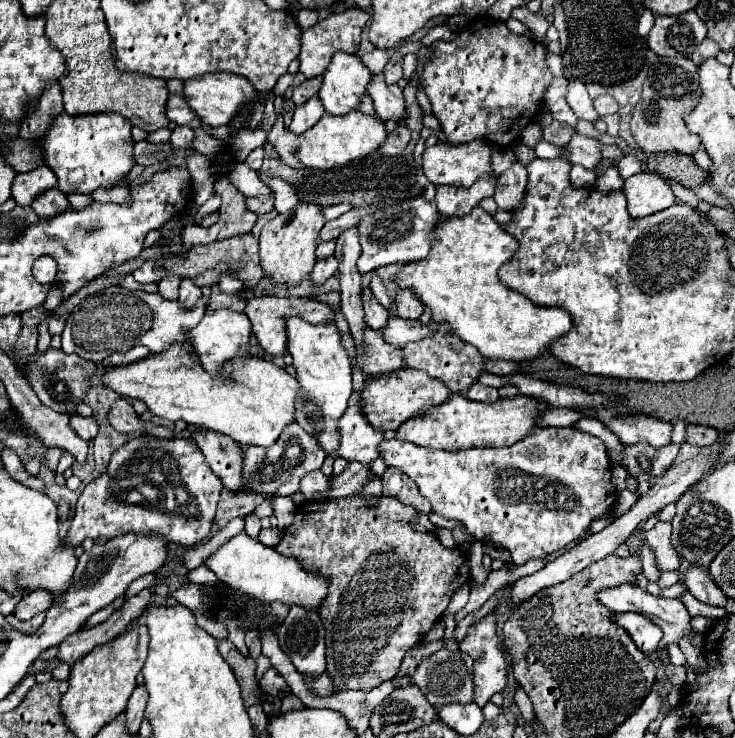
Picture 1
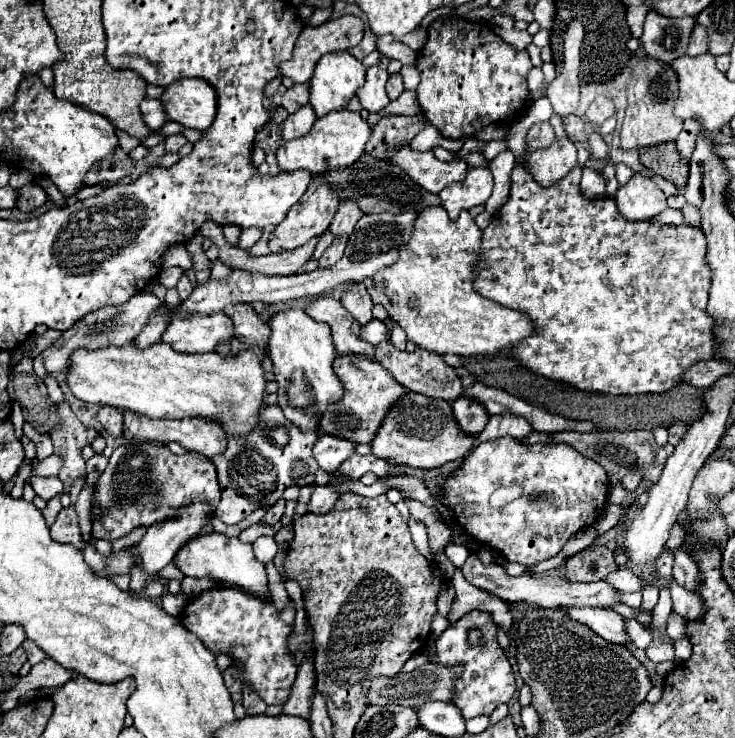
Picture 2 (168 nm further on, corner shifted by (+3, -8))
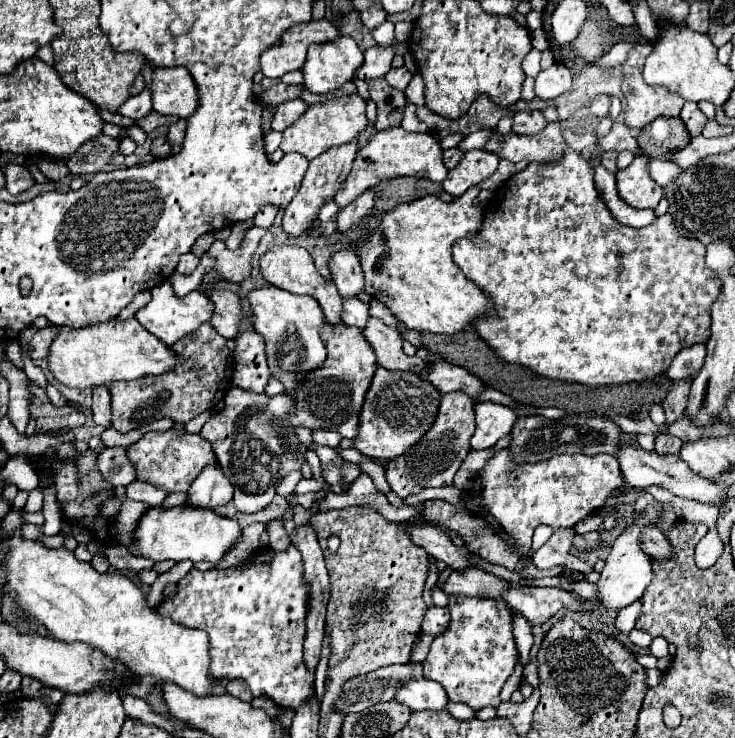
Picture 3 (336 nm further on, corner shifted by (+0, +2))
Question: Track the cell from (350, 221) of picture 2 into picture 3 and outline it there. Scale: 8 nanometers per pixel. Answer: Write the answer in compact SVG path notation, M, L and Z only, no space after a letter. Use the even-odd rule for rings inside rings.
M401 126L387 128L383 132L377 132L369 140L369 144L357 152L351 174L347 176L347 180L341 184L341 188L335 194L335 204L339 208L349 206L363 190L367 190L369 186L375 186L379 180L385 180L385 178L417 176L417 178L429 178L441 184L447 178L447 174L449 170L443 166L443 148L439 146L439 140L433 134L407 132Z

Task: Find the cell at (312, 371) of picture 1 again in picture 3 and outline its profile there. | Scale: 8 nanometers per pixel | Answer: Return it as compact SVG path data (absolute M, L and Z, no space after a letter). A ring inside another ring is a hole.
M265 286L249 292L249 302L253 306L255 332L259 332L267 342L267 364L271 376L285 386L287 394L295 394L301 378L323 366L327 360L327 350L319 334L325 326L323 310L315 298L295 296L275 286Z

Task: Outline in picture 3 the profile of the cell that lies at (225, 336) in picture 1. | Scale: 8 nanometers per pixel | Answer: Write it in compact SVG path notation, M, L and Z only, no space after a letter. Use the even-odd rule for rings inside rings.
M167 280L161 282L159 286L155 286L151 290L151 294L153 294L151 302L145 308L141 308L135 318L143 324L143 328L147 328L151 334L155 334L159 340L163 340L167 346L175 344L185 334L195 332L203 322L211 322L211 314L215 312L215 306L211 306L211 300L205 294L195 290L183 298L177 298L171 290L171 282L167 282Z

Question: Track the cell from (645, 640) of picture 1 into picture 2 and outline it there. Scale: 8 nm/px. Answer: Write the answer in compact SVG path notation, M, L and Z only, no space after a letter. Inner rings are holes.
M566 606L562 608L572 620L588 626L592 632L602 636L608 642L614 644L628 644L628 634L624 630L622 616L606 610L606 608L576 608L576 606Z

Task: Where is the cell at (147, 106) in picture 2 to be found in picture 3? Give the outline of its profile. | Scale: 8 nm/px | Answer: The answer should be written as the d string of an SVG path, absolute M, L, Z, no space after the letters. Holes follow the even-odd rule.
M145 82L145 88L141 94L135 94L127 98L127 102L119 108L119 114L129 116L133 120L141 120L153 112L153 100L151 100L151 82Z

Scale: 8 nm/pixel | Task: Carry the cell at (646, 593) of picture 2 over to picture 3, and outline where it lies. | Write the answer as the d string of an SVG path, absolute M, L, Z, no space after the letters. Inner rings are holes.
M641 598L635 600L635 604L623 608L619 614L617 614L617 628L625 634L629 634L633 628L635 628L635 618L639 616L639 610L641 610Z

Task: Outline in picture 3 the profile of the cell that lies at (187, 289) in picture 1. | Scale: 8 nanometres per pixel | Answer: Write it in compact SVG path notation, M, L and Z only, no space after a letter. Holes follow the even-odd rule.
M193 252L183 254L183 258L177 264L177 272L179 274L191 274L195 270L195 266L199 266L199 258Z

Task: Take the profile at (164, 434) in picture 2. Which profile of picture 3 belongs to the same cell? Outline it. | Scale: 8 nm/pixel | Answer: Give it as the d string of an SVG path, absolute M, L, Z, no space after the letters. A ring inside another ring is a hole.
M203 324L199 330L187 334L171 346L181 354L181 366L159 378L141 378L137 382L113 382L109 386L113 396L113 428L119 432L129 432L139 426L151 424L159 418L171 418L173 422L187 422L201 412L213 408L231 384L233 358L227 350L227 340L217 334L211 324Z

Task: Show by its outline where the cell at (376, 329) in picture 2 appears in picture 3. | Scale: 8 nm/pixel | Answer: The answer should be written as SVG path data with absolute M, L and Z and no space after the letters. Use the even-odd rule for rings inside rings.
M343 298L343 322L347 326L357 326L363 330L369 320L369 304L359 298Z

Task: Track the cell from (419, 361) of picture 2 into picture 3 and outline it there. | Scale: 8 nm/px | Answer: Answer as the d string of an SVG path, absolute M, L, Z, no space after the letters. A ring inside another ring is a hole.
M369 318L363 336L373 346L379 366L387 370L405 370L423 376L431 368L431 362L421 360L419 356L407 356L401 348L403 338L377 318Z

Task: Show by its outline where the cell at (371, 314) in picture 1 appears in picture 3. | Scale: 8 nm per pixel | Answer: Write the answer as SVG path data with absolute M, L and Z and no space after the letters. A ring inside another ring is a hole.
M339 250L331 258L331 276L341 296L357 298L363 292L363 270L359 266L359 256L353 250Z

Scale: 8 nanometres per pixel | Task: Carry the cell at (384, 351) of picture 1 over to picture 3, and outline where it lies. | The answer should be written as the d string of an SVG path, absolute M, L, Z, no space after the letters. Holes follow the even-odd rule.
M275 246L271 248L269 252L265 252L259 260L259 268L261 268L261 274L263 278L281 288L281 290L287 290L291 294L303 294L303 296L313 296L319 306L323 308L325 312L325 320L333 326L339 326L343 324L341 316L343 316L343 298L341 294L335 290L335 284L331 280L325 280L317 268L313 266L313 258L309 256L309 252L301 246Z

